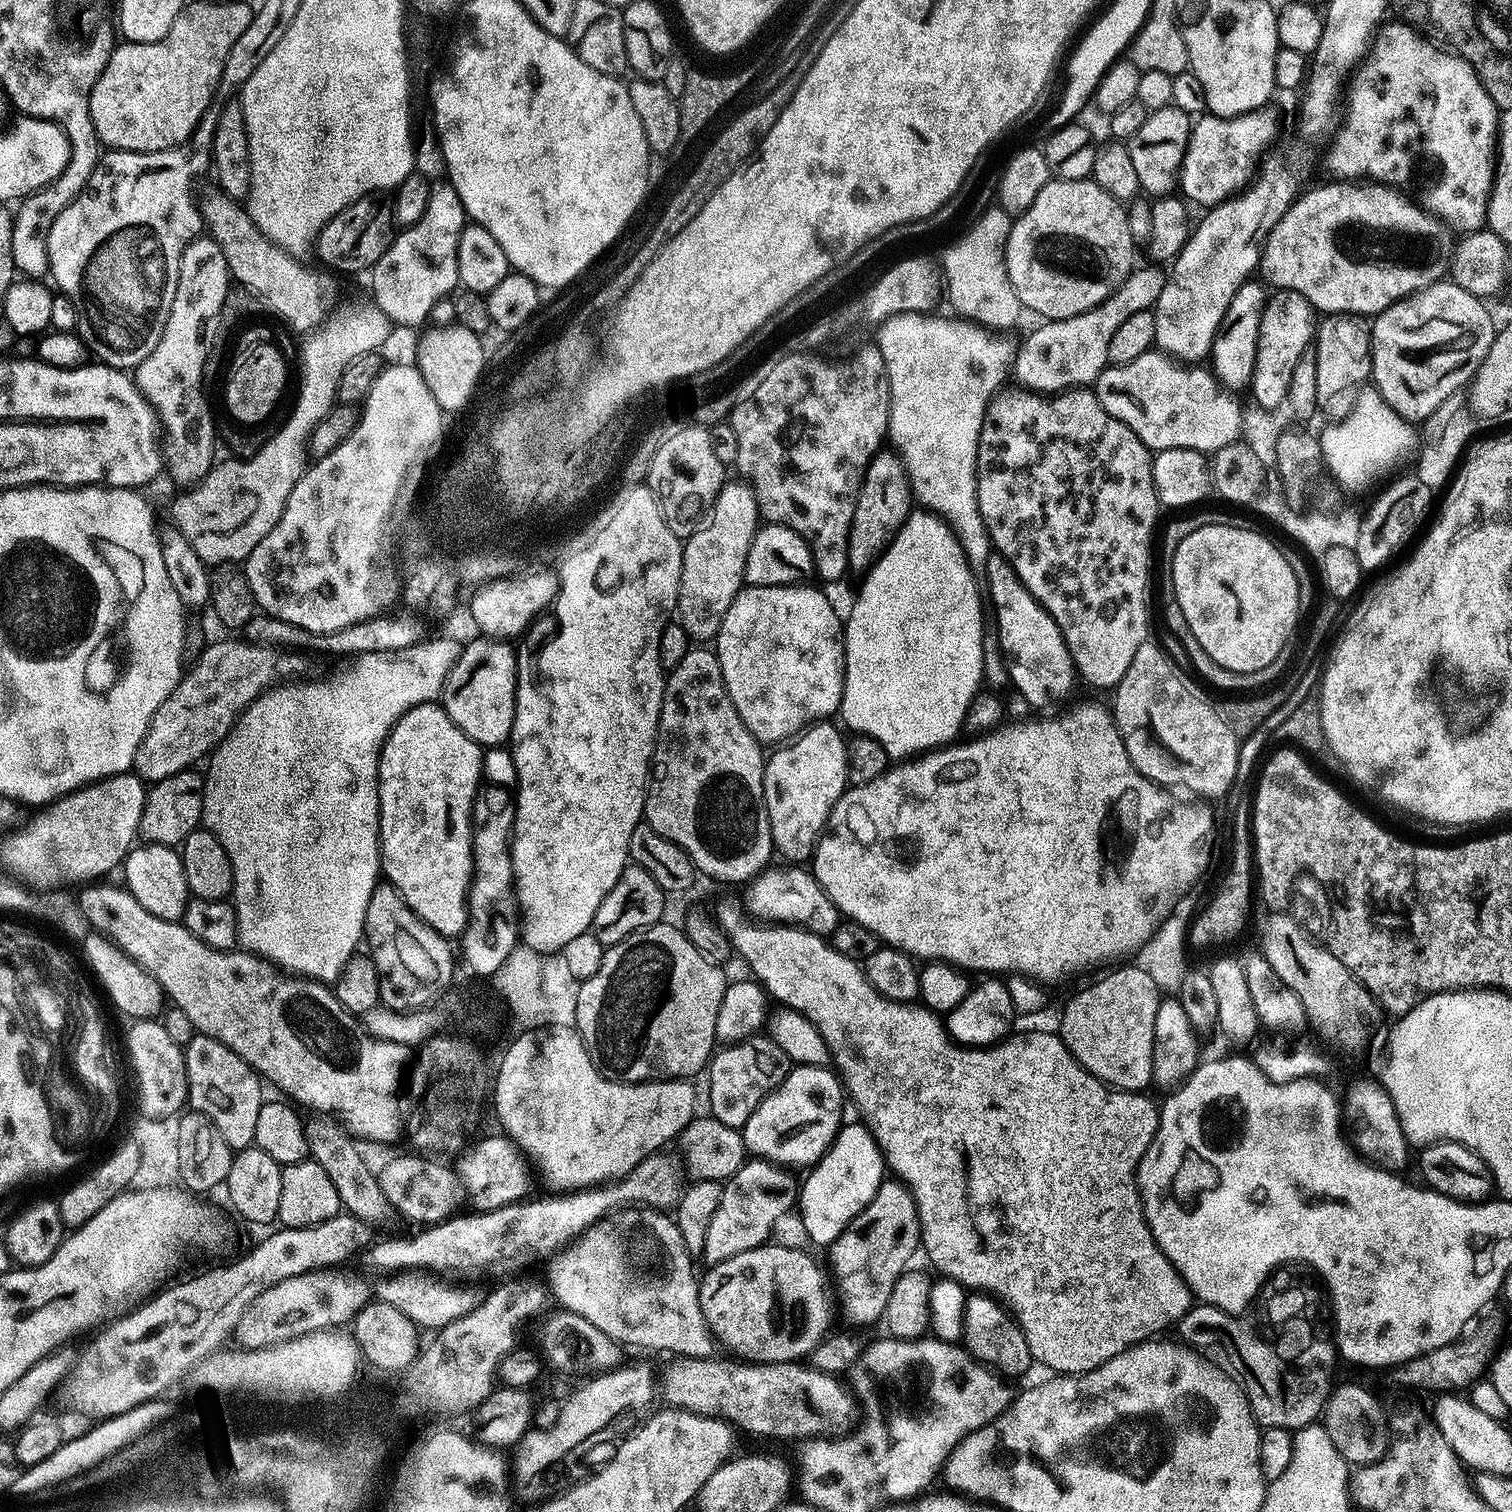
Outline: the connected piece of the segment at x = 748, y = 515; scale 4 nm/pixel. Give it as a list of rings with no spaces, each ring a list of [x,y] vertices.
[[[748,482],[744,483],[725,483],[703,517],[702,523],[691,536],[683,541],[684,557],[680,575],[678,620],[687,630],[689,637],[696,642],[708,642],[715,637],[716,631],[722,626],[722,618],[726,618],[726,610],[730,610],[730,602],[734,602],[734,598],[746,584],[744,578],[746,556],[750,554],[752,539],[756,537],[756,529],[762,517],[753,485]]]

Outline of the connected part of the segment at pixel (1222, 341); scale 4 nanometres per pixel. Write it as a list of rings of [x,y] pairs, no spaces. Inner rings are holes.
[[[1249,278],[1245,280],[1242,286],[1238,286],[1238,294],[1234,294],[1234,298],[1230,298],[1230,306],[1226,310],[1226,314],[1220,323],[1220,329],[1217,330],[1216,338],[1212,342],[1211,371],[1230,390],[1247,389],[1256,365],[1260,313],[1263,312],[1270,295],[1269,289],[1259,279],[1257,280],[1256,278]]]

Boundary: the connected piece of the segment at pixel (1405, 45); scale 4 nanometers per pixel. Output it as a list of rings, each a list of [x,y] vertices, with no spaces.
[[[1403,22],[1396,24],[1385,23],[1377,31],[1370,51],[1364,57],[1359,68],[1356,70],[1350,84],[1352,88],[1352,101],[1348,104],[1348,117],[1343,117],[1334,141],[1331,143],[1332,154],[1328,160],[1332,168],[1340,178],[1371,178],[1376,182],[1385,182],[1393,186],[1403,186],[1409,193],[1414,194],[1420,207],[1435,212],[1437,216],[1448,221],[1453,229],[1464,228],[1465,233],[1483,229],[1486,224],[1488,213],[1488,197],[1492,192],[1494,183],[1494,147],[1498,136],[1498,109],[1496,103],[1490,98],[1490,94],[1482,86],[1482,82],[1476,76],[1476,71],[1463,58],[1429,42],[1415,27],[1409,27]]]

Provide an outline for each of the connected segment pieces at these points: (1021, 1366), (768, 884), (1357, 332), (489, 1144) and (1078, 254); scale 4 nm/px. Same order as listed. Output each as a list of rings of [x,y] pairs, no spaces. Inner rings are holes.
[[[972,1294],[964,1307],[963,1347],[973,1361],[987,1364],[997,1373],[1008,1376],[1020,1376],[1034,1361],[1026,1346],[1024,1332],[1010,1315],[1007,1307],[999,1299],[988,1294]]]
[[[784,866],[765,870],[747,885],[751,911],[768,922],[779,922],[785,926],[806,926],[815,936],[831,937],[842,923],[842,913],[835,902],[822,890],[811,871],[800,866]]]
[[[1346,314],[1327,315],[1317,327],[1316,349],[1317,391],[1319,405],[1326,404],[1342,392],[1363,385],[1371,375],[1371,335],[1357,319]]]
[[[507,1135],[488,1136],[476,1145],[469,1147],[459,1157],[458,1175],[463,1187],[476,1198],[482,1210],[504,1208],[507,1204],[523,1201],[532,1188],[532,1172],[528,1169],[530,1160],[521,1149],[517,1148]]]
[[[1052,178],[1049,179],[1046,186],[1042,186],[1042,190],[1038,190],[1038,198],[1034,198],[1032,205],[1025,212],[1019,213],[1015,217],[1010,230],[1008,245],[1004,251],[1004,261],[1008,267],[1008,277],[1014,286],[1016,296],[1027,311],[1029,308],[1030,311],[1037,312],[1038,315],[1044,316],[1040,318],[1043,318],[1045,321],[1065,320],[1066,318],[1074,318],[1083,312],[1089,312],[1091,308],[1097,308],[1103,300],[1110,298],[1113,296],[1113,293],[1119,290],[1134,267],[1132,251],[1134,251],[1134,245],[1132,235],[1130,234],[1128,208],[1121,201],[1115,200],[1102,186],[1096,184],[1092,178],[1086,180],[1057,180]]]

